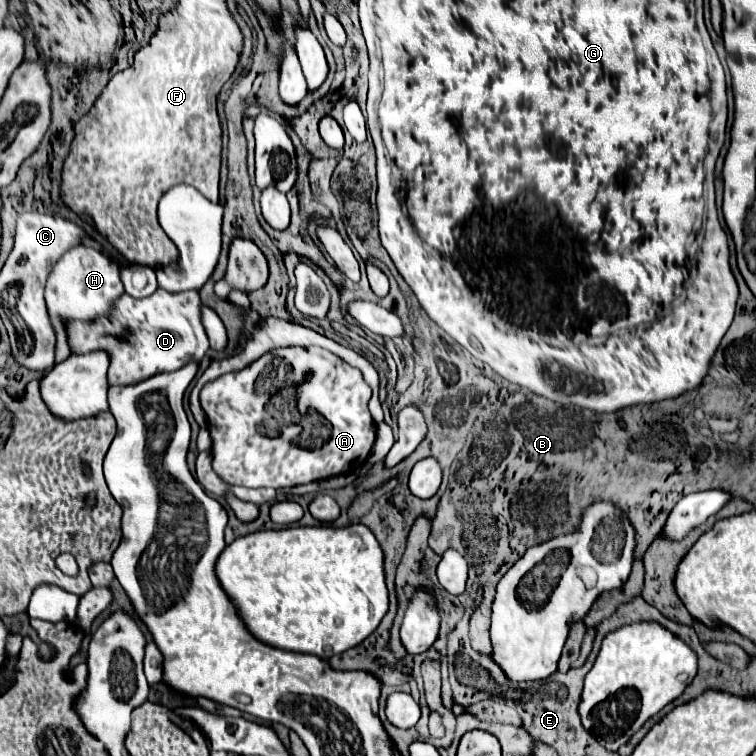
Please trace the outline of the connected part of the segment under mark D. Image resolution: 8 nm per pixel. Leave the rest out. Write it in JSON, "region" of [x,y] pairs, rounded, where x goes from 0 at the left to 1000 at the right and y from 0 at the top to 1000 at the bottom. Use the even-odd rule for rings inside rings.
{"region":[[[208,382],[202,390],[189,396],[163,388],[149,398],[144,417],[134,417],[123,425],[86,425],[89,454],[94,467],[139,464],[144,472],[144,509],[176,509],[208,493],[231,491],[239,488],[239,483],[269,475],[276,462],[276,451],[266,435],[263,406],[266,396],[261,385],[224,388],[218,382]]]}

